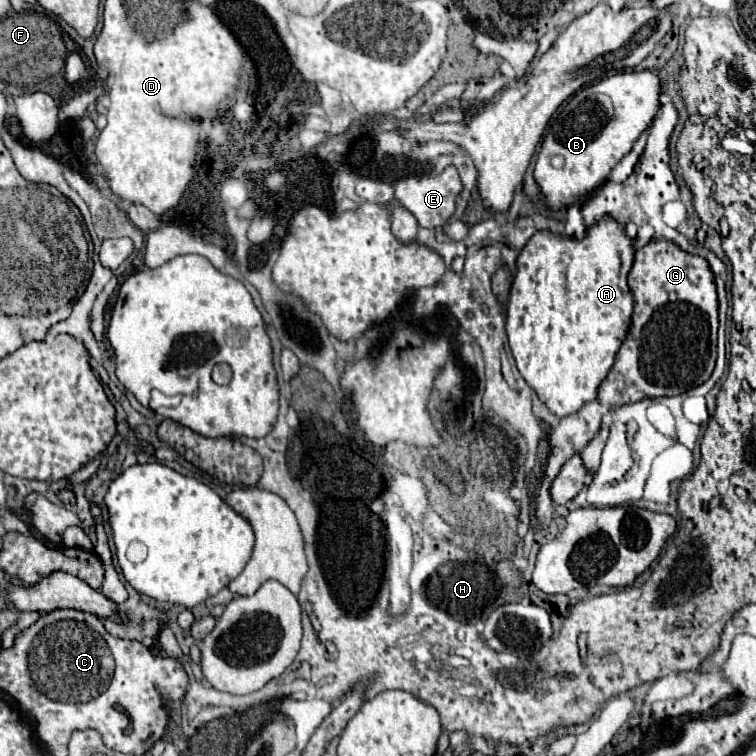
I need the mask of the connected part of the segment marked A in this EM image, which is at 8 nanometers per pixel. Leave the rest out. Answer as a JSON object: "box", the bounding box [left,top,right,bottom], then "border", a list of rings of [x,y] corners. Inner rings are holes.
{"box":[507,216,635,418],"border":[[[603,216],[597,224],[593,224],[591,228],[585,230],[583,238],[573,238],[573,236],[565,236],[565,234],[555,234],[551,230],[537,230],[529,242],[523,246],[523,250],[517,256],[517,272],[509,290],[509,300],[507,300],[507,336],[509,336],[509,346],[513,352],[513,358],[517,362],[517,370],[521,372],[521,376],[525,378],[525,382],[537,392],[539,400],[559,418],[577,412],[585,402],[593,400],[597,394],[597,386],[601,384],[601,380],[607,376],[607,372],[611,370],[615,356],[619,352],[619,348],[623,346],[625,338],[629,336],[631,330],[631,316],[633,316],[633,294],[627,286],[627,274],[631,270],[633,264],[633,252],[635,252],[635,240],[629,238],[625,224],[617,222],[613,216]]]}

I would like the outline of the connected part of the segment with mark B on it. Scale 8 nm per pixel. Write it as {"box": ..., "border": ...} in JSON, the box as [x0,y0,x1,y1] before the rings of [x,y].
{"box":[535,70,663,210],"border":[[[641,70],[641,72],[623,72],[623,74],[613,74],[607,76],[605,80],[581,88],[571,100],[569,104],[565,104],[557,116],[555,122],[551,122],[543,146],[539,150],[537,156],[537,164],[535,164],[535,180],[541,188],[541,194],[545,196],[545,202],[553,208],[559,210],[563,206],[571,206],[577,200],[585,200],[607,176],[609,172],[621,162],[621,158],[625,154],[631,152],[633,142],[641,136],[641,132],[651,124],[651,120],[655,118],[661,102],[663,88],[661,88],[661,78],[657,70]]]}

